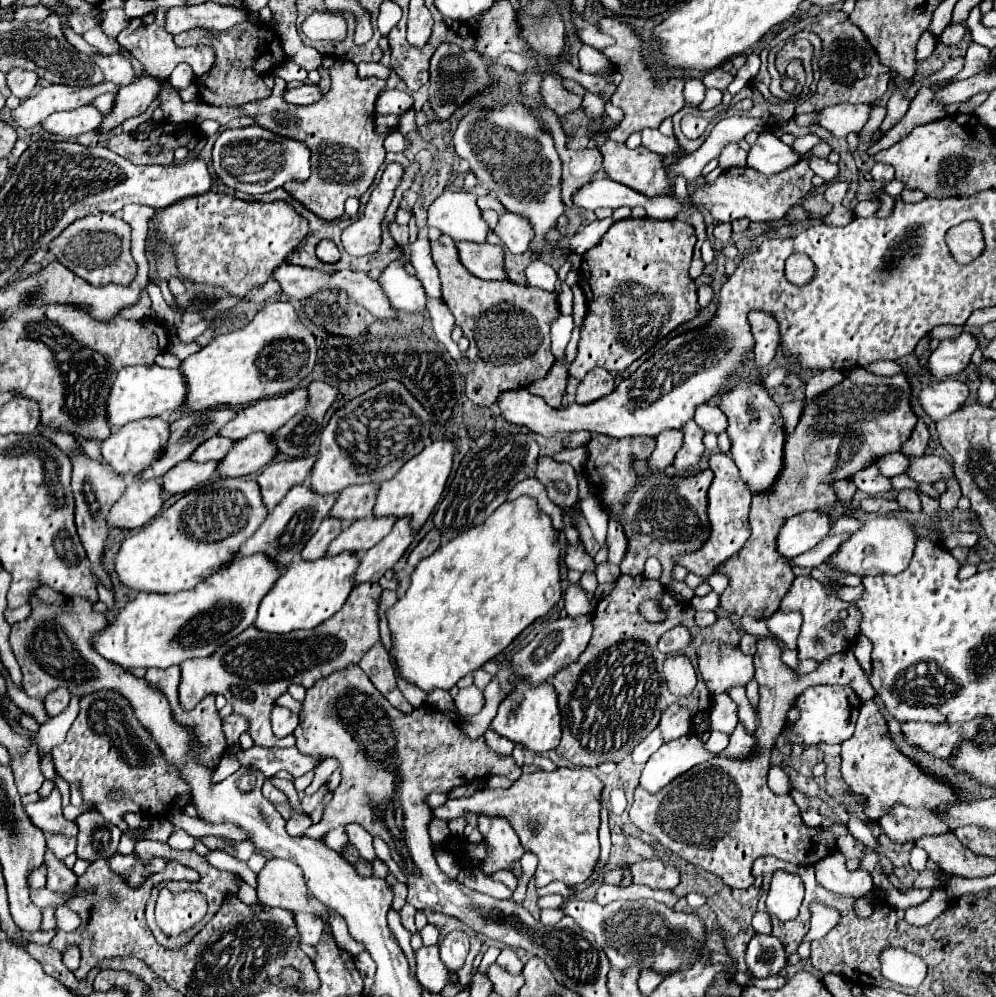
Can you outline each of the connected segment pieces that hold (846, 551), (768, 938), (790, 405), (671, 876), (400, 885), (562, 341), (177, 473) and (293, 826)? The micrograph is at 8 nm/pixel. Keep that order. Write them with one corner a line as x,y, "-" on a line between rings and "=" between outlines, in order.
878,516
866,520
838,550
830,556
830,564
848,574
856,576
878,576
878,574
900,574
910,564
910,554
914,550
914,528
896,516
=
756,934
746,950
746,964
754,978
778,974
788,962
784,944
772,934
=
784,402
780,406
780,412
782,412
782,418
784,418
784,430
790,432
794,430
794,426
798,424
798,418
800,418
800,412
802,412
802,402
=
640,860
636,864
630,864
630,872
636,884
644,884
650,888
672,890
680,884
678,868
662,860
=
394,882
394,884
388,884
390,890
394,892
394,902
392,902
392,908
394,910
400,910
404,904
406,904
406,884
404,882
=
560,314
558,318
552,320
552,324
550,324
550,336
552,336
552,354
556,358
564,356
566,344
568,344
570,334
572,334
572,328
574,328
574,322
572,322
570,316
=
180,462
178,466
170,468
162,478
160,486
166,494
184,494
194,490
198,484
206,482
216,474
218,462
=
292,812
294,816
286,822
286,832
290,834
290,836
300,836
310,824
312,824
312,820
308,818
308,816
300,816
300,814
296,814
296,812

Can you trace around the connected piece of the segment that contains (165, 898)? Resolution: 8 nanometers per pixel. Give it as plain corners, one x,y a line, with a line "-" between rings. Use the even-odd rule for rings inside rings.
168,888
160,890
156,902
156,922
162,932
176,936
182,930
192,928
206,914
206,896
198,890
190,892
170,892

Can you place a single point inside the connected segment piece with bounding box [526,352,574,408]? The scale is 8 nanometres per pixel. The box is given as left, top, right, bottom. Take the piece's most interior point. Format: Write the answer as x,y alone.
551,388

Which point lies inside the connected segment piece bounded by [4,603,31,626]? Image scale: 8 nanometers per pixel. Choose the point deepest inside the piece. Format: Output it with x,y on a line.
12,616

